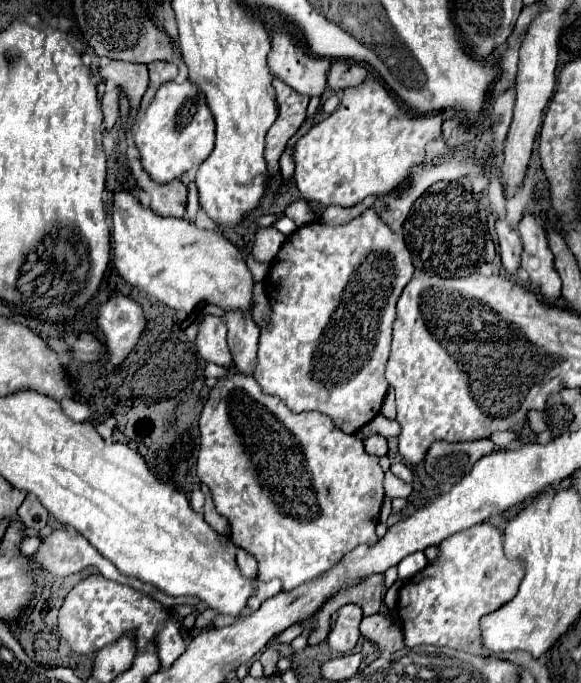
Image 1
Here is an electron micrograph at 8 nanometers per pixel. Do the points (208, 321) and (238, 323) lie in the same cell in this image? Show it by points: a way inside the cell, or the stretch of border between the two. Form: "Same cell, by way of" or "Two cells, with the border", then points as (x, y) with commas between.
Two cells, with the border (224, 317), (224, 321), (228, 330), (228, 347), (233, 357), (232, 363)

